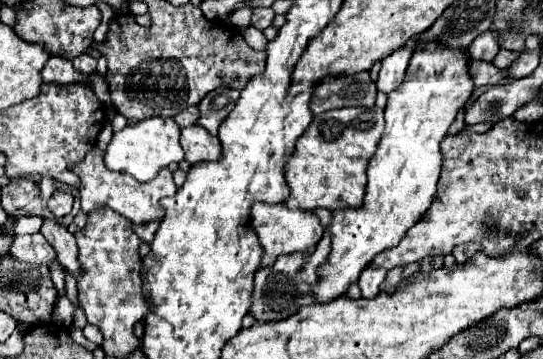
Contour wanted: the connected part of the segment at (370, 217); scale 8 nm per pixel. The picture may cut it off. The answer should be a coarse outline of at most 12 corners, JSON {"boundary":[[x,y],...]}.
{"boundary":[[419,43],[361,211],[329,225],[319,303],[429,209],[471,55]]}

